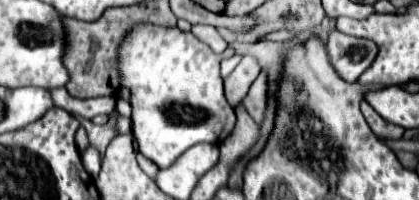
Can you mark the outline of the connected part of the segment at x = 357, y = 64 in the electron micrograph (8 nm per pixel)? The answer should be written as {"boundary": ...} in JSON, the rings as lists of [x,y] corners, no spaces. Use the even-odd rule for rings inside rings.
{"boundary":[[[329,31],[327,53],[329,53],[329,61],[333,69],[337,71],[337,75],[347,83],[355,83],[359,75],[375,59],[377,47],[373,41],[343,35],[339,31]]]}

